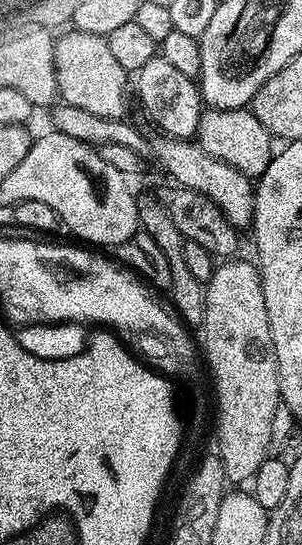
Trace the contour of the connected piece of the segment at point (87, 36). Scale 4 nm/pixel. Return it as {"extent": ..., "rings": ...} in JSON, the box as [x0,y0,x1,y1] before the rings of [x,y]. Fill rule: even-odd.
{"extent":[54,28,129,119],"rings":[[[74,28],[60,33],[58,37],[54,39],[54,44],[59,98],[64,103],[84,109],[95,116],[122,119],[127,110],[129,71],[121,68],[121,64],[117,64],[116,58],[109,53],[106,37]]]}

